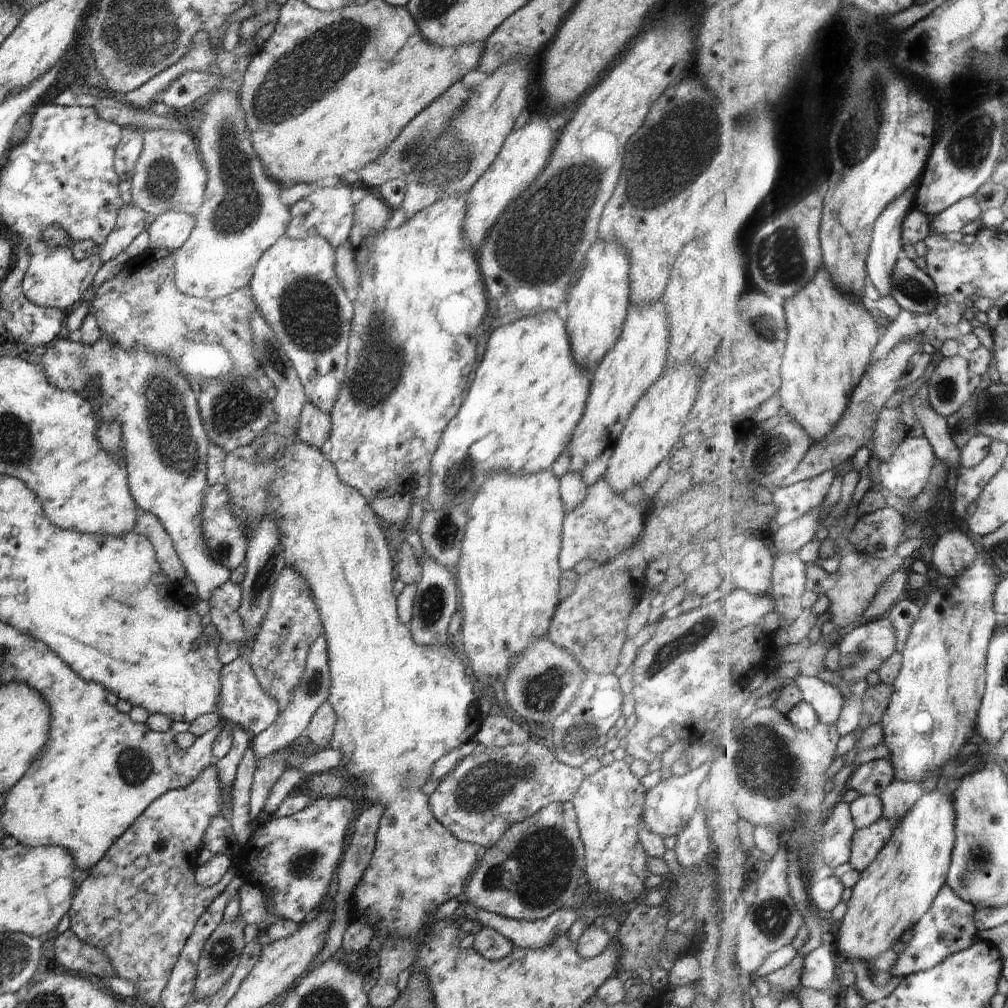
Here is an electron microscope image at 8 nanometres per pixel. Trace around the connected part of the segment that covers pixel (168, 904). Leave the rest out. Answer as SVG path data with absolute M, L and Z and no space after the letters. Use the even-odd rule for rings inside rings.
M214 764L206 767L191 785L168 791L152 802L88 870L88 877L72 894L73 901L67 912L72 932L83 943L101 950L113 966L115 976L131 982L135 988L135 999L146 1004L159 1002L161 992L167 985L170 973L190 938L194 925L229 883L227 878L205 889L198 886L194 878L198 866L196 859L203 849L202 837L205 838L209 822L219 815L224 804L221 802L222 790L213 766ZM142 854L147 854L148 863L144 868L139 868L134 865L134 860Z

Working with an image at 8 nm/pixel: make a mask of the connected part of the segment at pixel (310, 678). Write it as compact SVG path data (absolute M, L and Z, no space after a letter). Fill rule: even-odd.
M320 635L311 644L307 654L305 671L303 672L298 686L292 691L292 700L290 700L290 704L288 704L286 710L281 711L279 717L274 721L272 726L269 726L259 735L249 737L245 742L245 744L249 745L254 751L258 760L276 751L286 749L287 747L293 747L298 736L302 734L302 730L308 726L316 709L329 697L330 681L327 640L325 635Z

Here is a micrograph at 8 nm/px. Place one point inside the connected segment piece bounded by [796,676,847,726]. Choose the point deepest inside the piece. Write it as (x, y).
(829, 700)

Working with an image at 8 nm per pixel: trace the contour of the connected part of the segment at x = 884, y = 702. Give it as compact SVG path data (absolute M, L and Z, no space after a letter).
M880 684L876 688L867 690L862 699L862 728L870 728L874 724L883 725L892 694L894 694L894 686L890 686L890 684Z

